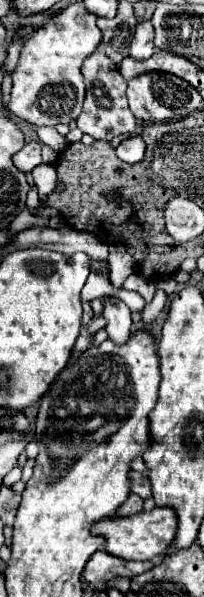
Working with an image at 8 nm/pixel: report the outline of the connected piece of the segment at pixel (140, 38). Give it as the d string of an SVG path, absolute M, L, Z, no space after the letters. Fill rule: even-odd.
M151 21L137 23L137 31L133 35L129 57L139 59L139 61L149 59L153 55L153 35L155 35L155 29L153 29Z

